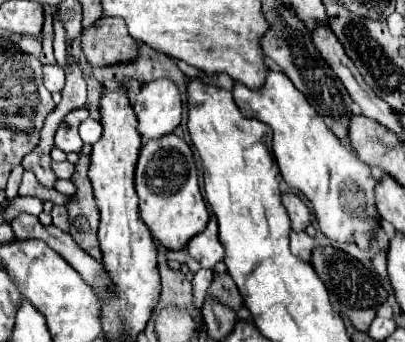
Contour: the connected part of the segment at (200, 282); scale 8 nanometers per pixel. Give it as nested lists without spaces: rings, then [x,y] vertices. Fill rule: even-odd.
[[[201,268],[193,277],[191,282],[193,288],[193,304],[198,314],[202,317],[202,306],[205,301],[207,290],[213,279],[213,271]]]

